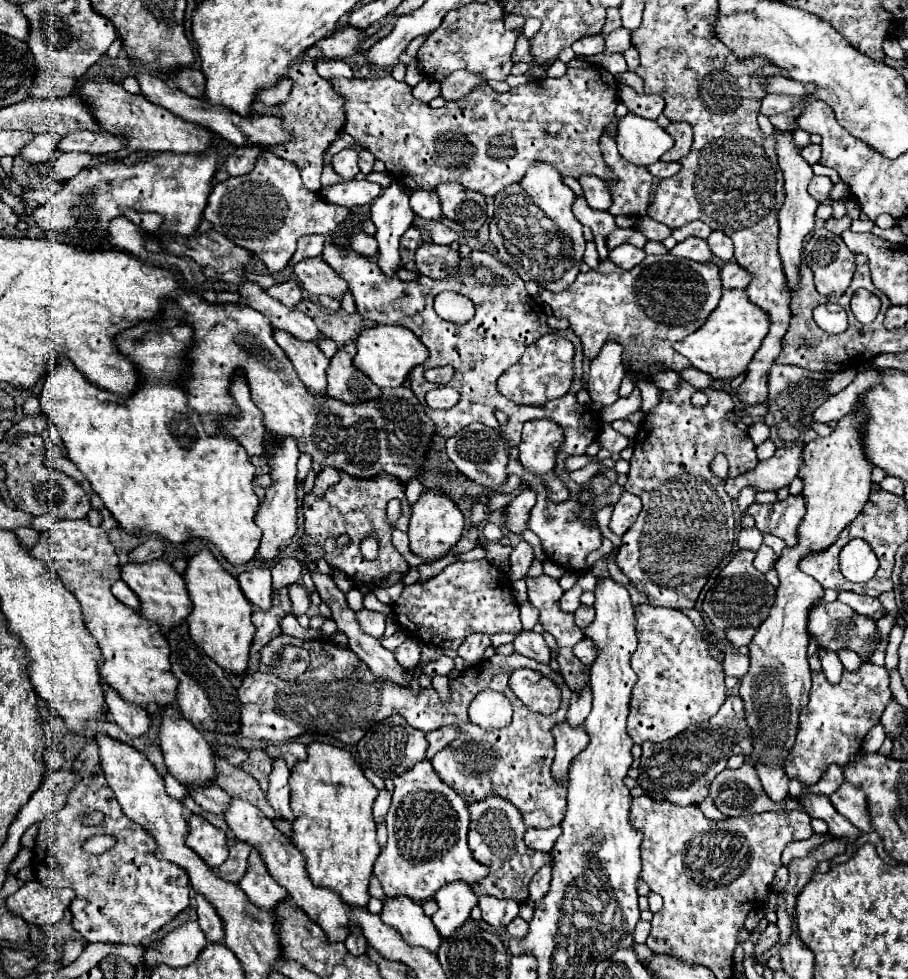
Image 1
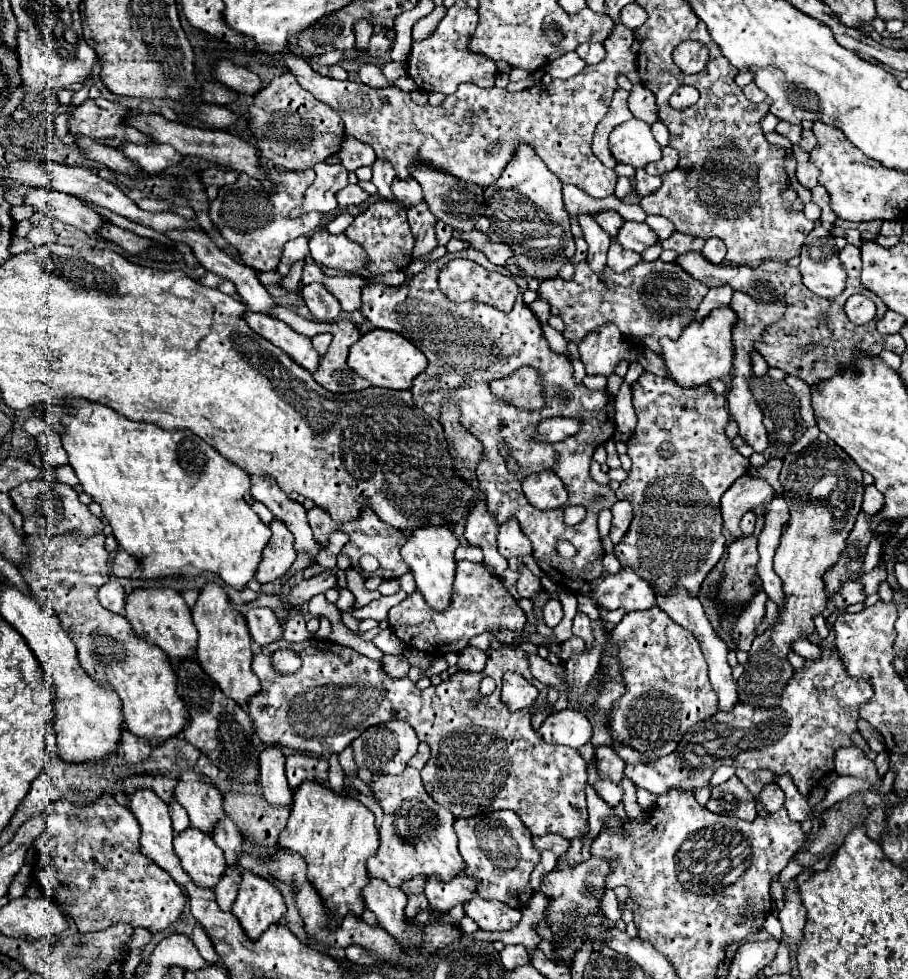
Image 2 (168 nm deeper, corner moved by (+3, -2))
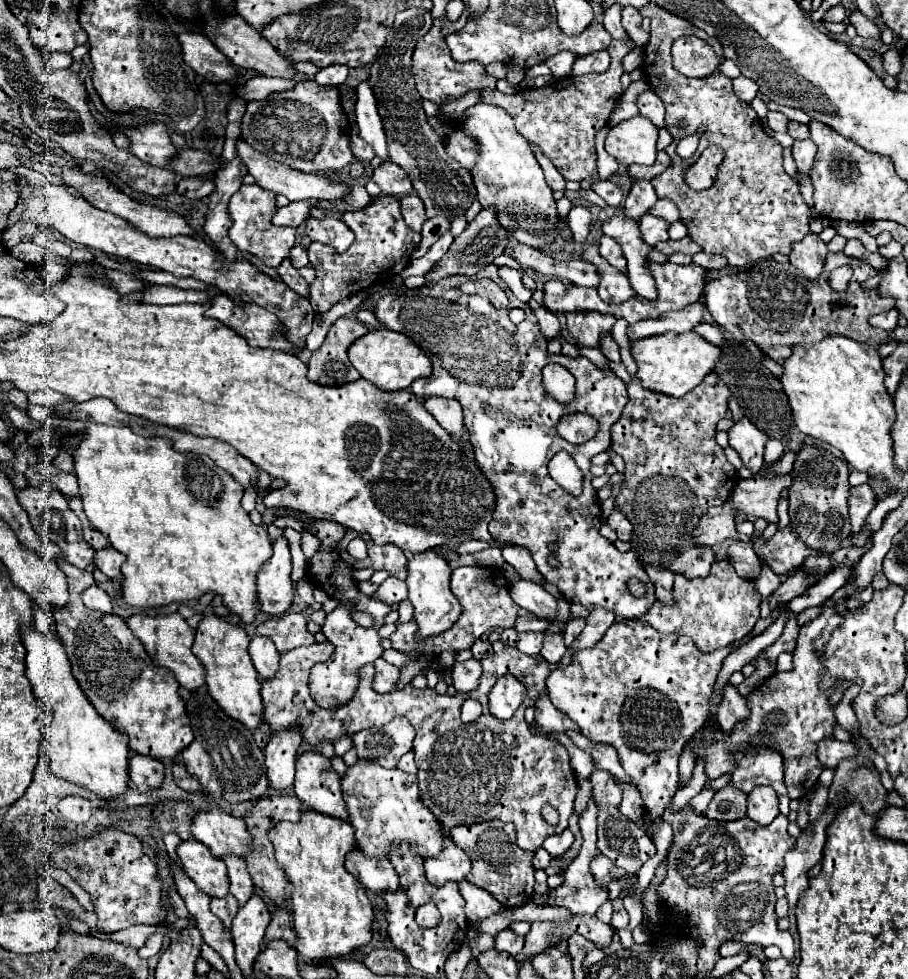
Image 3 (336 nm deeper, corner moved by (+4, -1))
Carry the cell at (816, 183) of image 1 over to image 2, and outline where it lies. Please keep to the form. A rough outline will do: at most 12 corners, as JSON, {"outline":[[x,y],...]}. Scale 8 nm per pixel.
{"outline":[[813,164],[797,166],[797,180],[811,190],[819,184],[819,170]]}

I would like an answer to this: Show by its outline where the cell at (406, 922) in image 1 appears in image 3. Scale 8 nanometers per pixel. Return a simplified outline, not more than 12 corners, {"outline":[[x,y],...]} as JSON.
{"outline":[[360,849],[346,857],[346,869],[372,893],[398,889],[390,861],[372,861]]}

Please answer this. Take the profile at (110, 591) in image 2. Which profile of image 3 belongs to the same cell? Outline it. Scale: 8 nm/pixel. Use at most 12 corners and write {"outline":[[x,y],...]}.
{"outline":[[98,585],[82,591],[88,609],[112,613],[112,599]]}

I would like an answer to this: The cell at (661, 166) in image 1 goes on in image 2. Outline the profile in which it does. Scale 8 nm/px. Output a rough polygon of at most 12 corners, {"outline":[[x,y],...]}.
{"outline":[[637,170],[635,190],[641,196],[661,186],[661,176]]}

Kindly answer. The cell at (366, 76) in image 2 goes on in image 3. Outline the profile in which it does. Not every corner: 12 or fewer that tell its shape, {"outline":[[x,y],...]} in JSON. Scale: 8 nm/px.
{"outline":[[368,81],[356,87],[356,125],[376,155],[388,145]]}

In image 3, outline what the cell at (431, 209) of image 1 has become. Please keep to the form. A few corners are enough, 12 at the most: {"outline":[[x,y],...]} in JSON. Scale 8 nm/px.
{"outline":[[384,161],[372,171],[372,181],[386,193],[412,193],[404,171]]}

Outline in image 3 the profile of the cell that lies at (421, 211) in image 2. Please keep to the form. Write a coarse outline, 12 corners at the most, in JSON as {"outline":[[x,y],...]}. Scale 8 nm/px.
{"outline":[[416,193],[400,197],[400,211],[406,225],[422,231],[426,215]]}

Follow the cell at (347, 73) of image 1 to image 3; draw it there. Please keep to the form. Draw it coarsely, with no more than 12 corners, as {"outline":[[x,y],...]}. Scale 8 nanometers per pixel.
{"outline":[[330,65],[314,75],[318,85],[342,85],[348,67]]}

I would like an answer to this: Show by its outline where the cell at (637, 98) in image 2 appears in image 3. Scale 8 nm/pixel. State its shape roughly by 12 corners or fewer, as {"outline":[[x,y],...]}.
{"outline":[[654,91],[638,97],[640,115],[666,127],[664,105]]}

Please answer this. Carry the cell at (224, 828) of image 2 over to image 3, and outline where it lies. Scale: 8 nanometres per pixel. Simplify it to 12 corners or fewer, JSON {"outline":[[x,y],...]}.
{"outline":[[226,857],[230,893],[244,905],[254,893],[252,877],[240,857]]}

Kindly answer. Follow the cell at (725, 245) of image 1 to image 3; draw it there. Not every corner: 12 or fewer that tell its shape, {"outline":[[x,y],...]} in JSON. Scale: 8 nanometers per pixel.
{"outline":[[696,253],[694,263],[708,271],[728,267],[728,261],[718,255]]}

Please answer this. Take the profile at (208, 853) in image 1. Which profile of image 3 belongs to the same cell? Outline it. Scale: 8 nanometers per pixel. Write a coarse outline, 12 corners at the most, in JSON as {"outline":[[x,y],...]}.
{"outline":[[196,839],[178,845],[188,877],[210,897],[228,895],[224,861]]}

